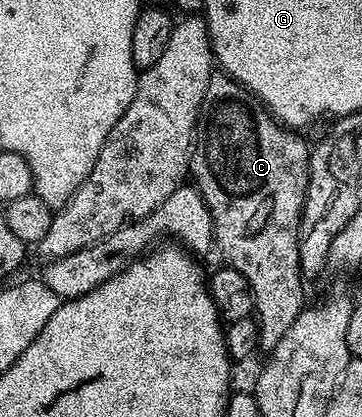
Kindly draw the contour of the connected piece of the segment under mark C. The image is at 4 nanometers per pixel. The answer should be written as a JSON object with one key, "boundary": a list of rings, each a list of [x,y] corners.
{"boundary":[[[222,72],[212,73],[209,84],[205,88],[205,96],[203,103],[199,109],[199,124],[195,132],[195,140],[191,151],[191,169],[190,177],[193,179],[194,185],[197,187],[203,199],[207,202],[207,206],[211,210],[211,219],[215,225],[215,241],[214,245],[219,246],[219,250],[223,253],[222,261],[226,265],[232,266],[237,272],[241,272],[241,276],[245,276],[247,288],[253,292],[255,297],[254,319],[259,324],[259,344],[264,351],[270,352],[275,345],[281,340],[281,336],[285,336],[285,332],[289,332],[289,328],[293,324],[293,320],[297,320],[297,316],[305,309],[305,301],[303,302],[303,285],[305,279],[301,268],[299,267],[299,225],[301,224],[301,216],[303,215],[303,205],[305,204],[305,196],[307,195],[307,185],[309,184],[309,168],[311,167],[311,150],[309,142],[302,138],[302,133],[292,132],[290,129],[284,128],[271,111],[259,101],[255,95],[249,93],[243,85],[237,80],[233,80],[227,74]]]}

